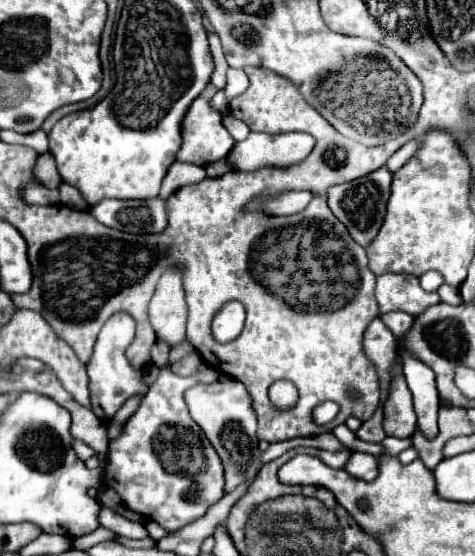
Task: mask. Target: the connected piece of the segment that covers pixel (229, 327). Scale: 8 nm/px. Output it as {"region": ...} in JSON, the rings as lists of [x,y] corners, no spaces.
{"region":[[[233,301],[233,303],[227,303],[223,311],[215,315],[213,333],[217,335],[219,343],[229,343],[241,335],[243,323],[245,323],[245,309],[243,305]]]}

